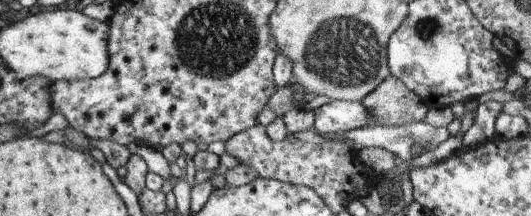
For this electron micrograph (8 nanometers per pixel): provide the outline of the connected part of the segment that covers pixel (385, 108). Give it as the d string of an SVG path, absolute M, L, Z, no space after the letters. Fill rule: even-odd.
M389 76L383 79L363 100L373 125L409 125L417 123L426 116L429 107L410 92L403 82Z

